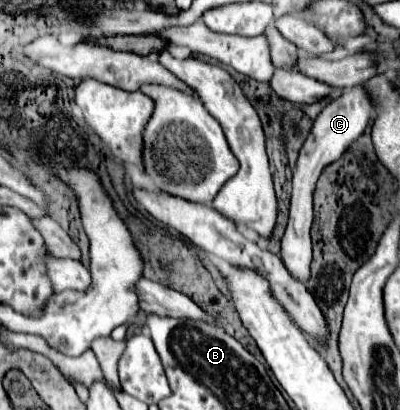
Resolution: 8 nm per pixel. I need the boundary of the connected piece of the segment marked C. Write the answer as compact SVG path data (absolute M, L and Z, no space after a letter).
M357 85L351 89L345 89L343 95L339 95L337 99L333 99L315 119L311 133L307 135L301 151L299 151L299 159L297 159L297 167L293 173L293 195L291 195L291 207L289 207L289 223L285 229L285 235L281 239L281 261L287 267L287 271L293 275L293 279L297 279L299 283L307 283L309 275L311 275L311 223L313 223L313 189L317 183L317 177L321 173L321 169L325 169L327 165L335 163L337 159L343 157L343 153L363 135L363 131L367 129L367 125L373 121L375 117L375 103L367 91L367 87Z

